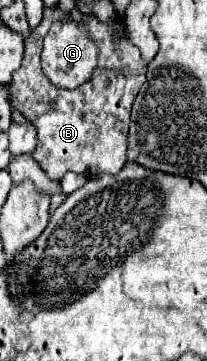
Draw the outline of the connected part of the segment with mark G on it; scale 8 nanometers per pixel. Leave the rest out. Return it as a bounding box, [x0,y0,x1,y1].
[41,22,97,88]

